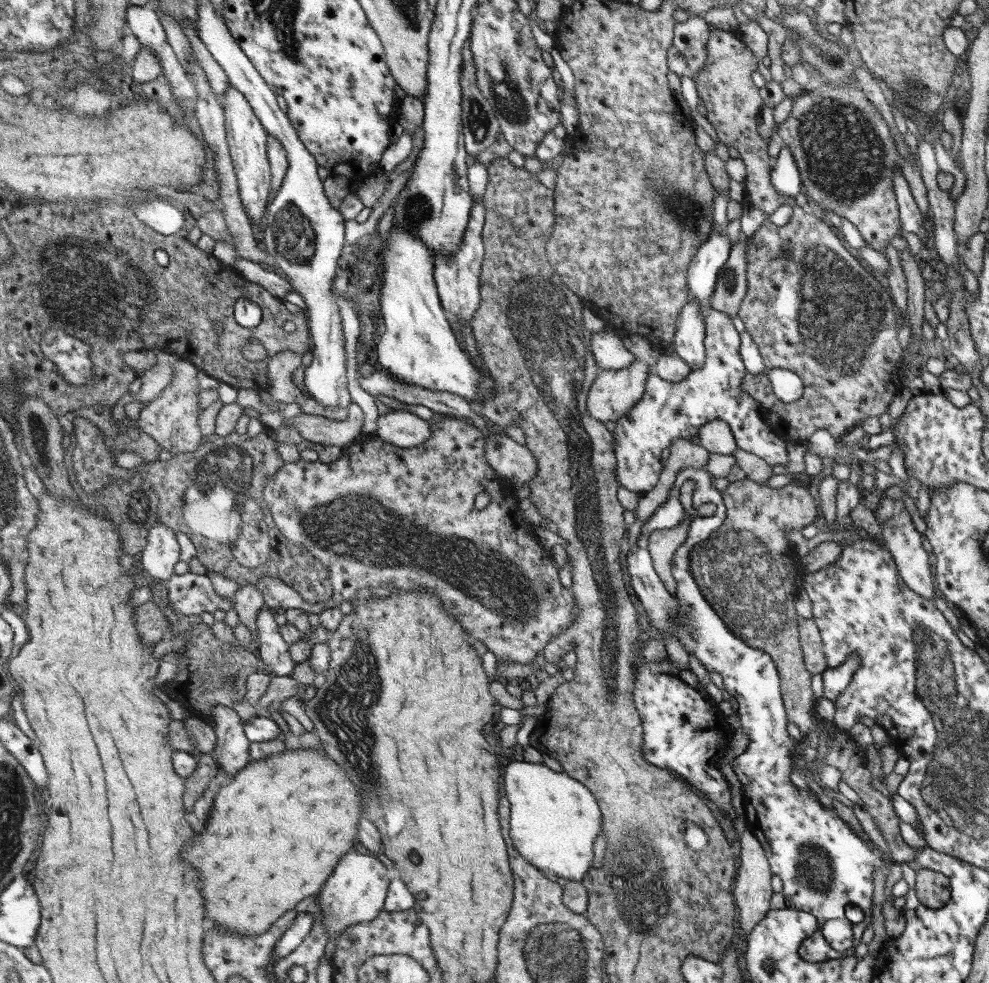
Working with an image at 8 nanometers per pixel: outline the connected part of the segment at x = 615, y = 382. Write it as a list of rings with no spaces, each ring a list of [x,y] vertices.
[[[625,334],[621,339],[622,344],[634,356],[634,361],[625,368],[601,371],[598,378],[594,380],[588,392],[588,413],[589,416],[595,417],[595,420],[615,422],[626,415],[626,412],[642,398],[643,391],[645,391],[645,380],[649,376],[648,372],[653,370],[655,361],[661,354],[655,344],[651,344],[641,335]]]

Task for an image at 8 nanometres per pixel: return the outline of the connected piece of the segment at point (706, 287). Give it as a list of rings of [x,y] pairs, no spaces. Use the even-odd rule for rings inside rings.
[[[712,227],[709,238],[707,238],[706,242],[703,242],[703,245],[695,251],[693,258],[687,265],[686,281],[688,292],[689,295],[693,295],[698,300],[698,303],[700,304],[700,313],[703,316],[711,310],[710,296],[716,281],[716,274],[726,261],[731,246],[732,245],[729,244],[729,238],[727,238],[726,234],[719,234],[719,232]]]

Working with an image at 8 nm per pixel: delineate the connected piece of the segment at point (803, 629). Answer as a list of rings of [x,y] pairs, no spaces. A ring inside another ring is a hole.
[[[812,619],[796,620],[798,644],[802,652],[802,660],[807,672],[812,675],[821,674],[827,668],[827,661],[821,650],[821,638],[818,628]]]

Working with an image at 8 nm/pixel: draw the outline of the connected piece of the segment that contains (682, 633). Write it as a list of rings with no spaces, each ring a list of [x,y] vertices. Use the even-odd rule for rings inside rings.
[[[687,467],[676,474],[667,500],[641,524],[639,539],[637,539],[637,543],[633,545],[633,548],[631,550],[628,548],[625,549],[627,552],[625,553],[625,571],[628,572],[627,578],[630,580],[630,585],[636,598],[645,612],[650,615],[651,620],[649,622],[659,631],[661,640],[665,638],[665,635],[675,636],[679,640],[683,652],[687,656],[695,657],[703,664],[707,672],[710,670],[717,672],[722,678],[725,690],[737,700],[735,704],[738,706],[737,715],[741,724],[740,729],[749,735],[749,743],[746,749],[730,762],[730,765],[742,788],[743,814],[747,829],[757,839],[757,842],[759,842],[761,848],[764,850],[772,874],[781,879],[781,894],[783,895],[784,906],[808,912],[816,918],[816,929],[813,931],[813,934],[810,934],[798,946],[799,958],[807,962],[823,962],[841,959],[845,956],[854,956],[853,950],[859,944],[861,934],[863,934],[863,930],[865,930],[871,916],[871,890],[873,890],[871,874],[873,874],[873,870],[878,868],[886,875],[888,869],[883,866],[881,850],[877,845],[873,844],[869,846],[869,844],[866,844],[837,816],[833,808],[823,807],[819,803],[819,799],[813,796],[809,788],[803,786],[799,780],[794,780],[789,776],[791,768],[794,767],[795,763],[799,763],[798,753],[803,741],[792,739],[789,737],[787,731],[785,731],[788,722],[780,693],[780,680],[774,662],[771,661],[771,658],[765,652],[744,644],[743,641],[727,628],[726,624],[722,622],[718,614],[713,612],[713,609],[707,603],[707,600],[713,600],[713,598],[709,598],[709,594],[697,586],[695,576],[691,577],[691,574],[689,574],[690,564],[688,564],[688,556],[690,550],[697,541],[704,539],[709,533],[717,530],[725,518],[725,507],[722,496],[711,485],[710,477],[711,474],[704,468]],[[691,478],[701,484],[701,488],[695,488],[695,490],[707,496],[701,502],[713,502],[713,504],[717,504],[717,512],[713,516],[696,516],[690,520],[685,532],[684,542],[675,549],[671,557],[671,576],[676,585],[675,594],[671,595],[667,593],[661,580],[659,580],[657,574],[653,571],[651,559],[647,552],[647,538],[655,530],[665,530],[665,528],[677,526],[684,518],[685,511],[677,496],[679,496],[679,486],[685,480],[691,480]],[[843,918],[851,922],[853,946],[847,948],[845,952],[835,952],[821,938],[821,926],[823,926],[826,920]]]

